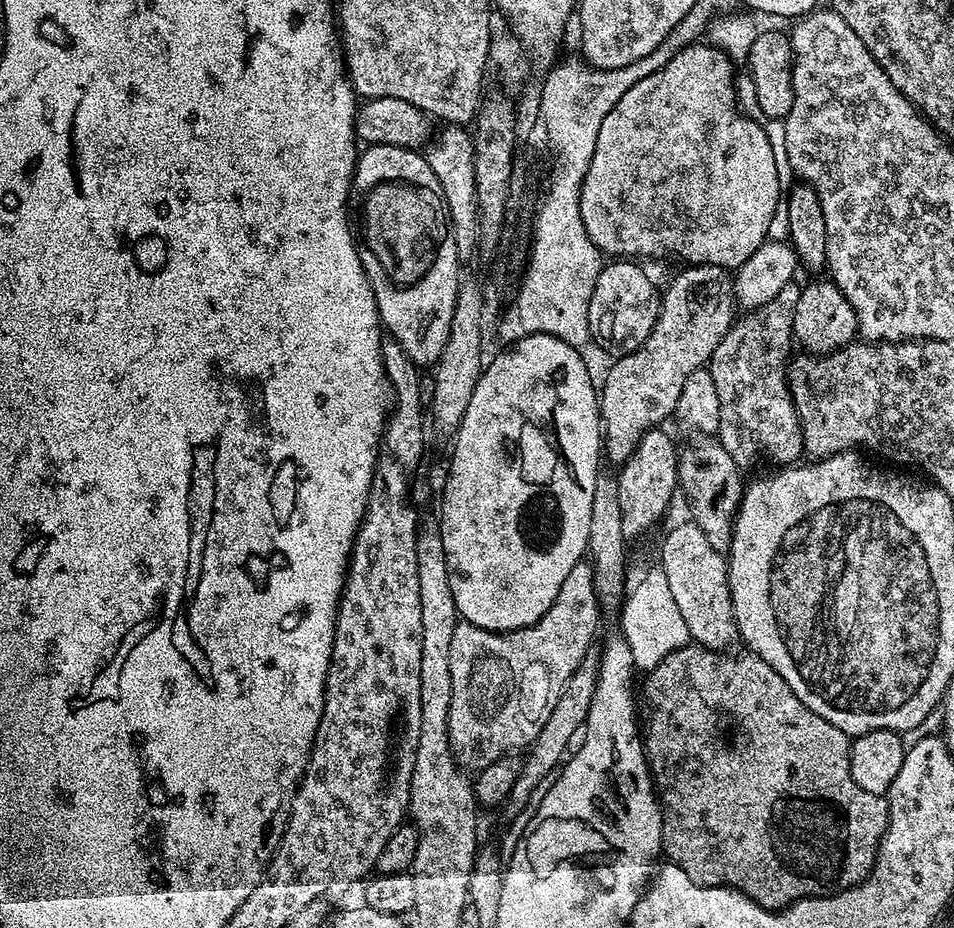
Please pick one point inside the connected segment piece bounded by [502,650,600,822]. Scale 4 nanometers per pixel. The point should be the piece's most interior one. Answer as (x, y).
(544, 755)

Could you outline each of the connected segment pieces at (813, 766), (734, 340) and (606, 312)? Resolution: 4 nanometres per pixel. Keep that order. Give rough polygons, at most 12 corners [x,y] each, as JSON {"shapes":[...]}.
{"shapes":[[[761,656],[647,673],[662,852],[760,908],[861,884],[888,801]],[[801,285],[745,311],[710,361],[718,439],[804,456],[788,386]],[[628,258],[604,266],[589,302],[608,358],[638,350],[661,293]]]}

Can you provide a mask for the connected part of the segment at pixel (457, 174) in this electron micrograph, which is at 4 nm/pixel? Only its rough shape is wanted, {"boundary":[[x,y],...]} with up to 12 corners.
{"boundary":[[444,126],[427,145],[461,261],[477,233],[473,137]]}

